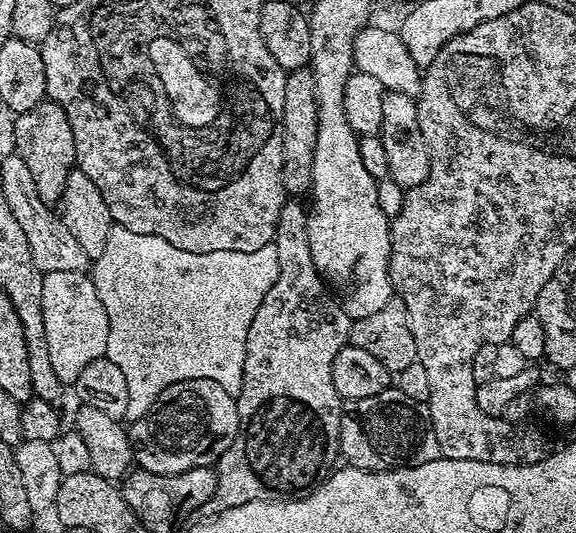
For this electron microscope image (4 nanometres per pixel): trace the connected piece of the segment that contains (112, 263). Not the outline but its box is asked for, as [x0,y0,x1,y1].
[90,225,279,420]

